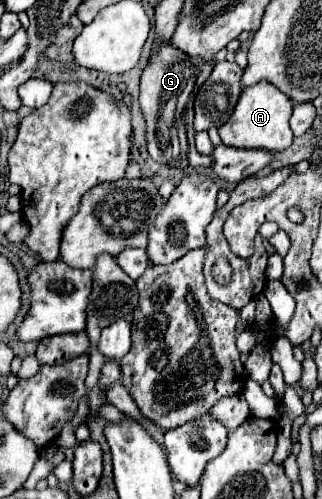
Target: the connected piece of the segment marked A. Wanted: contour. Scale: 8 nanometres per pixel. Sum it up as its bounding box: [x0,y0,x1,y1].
[220,82,294,154]

